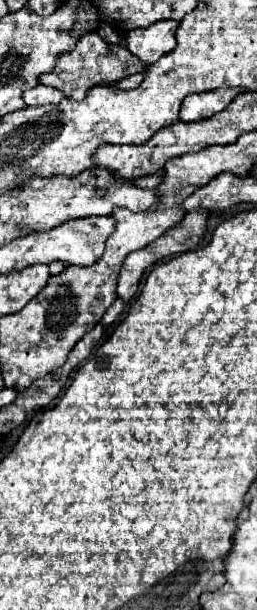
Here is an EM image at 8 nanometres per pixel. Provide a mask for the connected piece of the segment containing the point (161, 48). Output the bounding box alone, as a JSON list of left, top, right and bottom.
[127,21,177,67]

